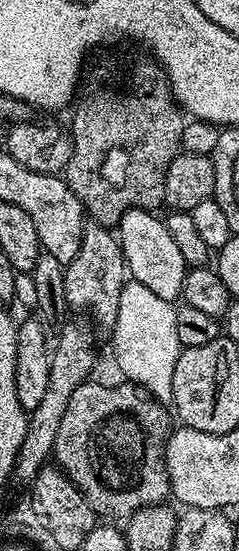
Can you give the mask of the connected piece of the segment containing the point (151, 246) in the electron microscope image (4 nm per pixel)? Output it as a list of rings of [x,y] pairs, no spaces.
[[[134,207],[123,215],[117,225],[119,243],[123,246],[123,256],[132,280],[145,285],[165,301],[174,304],[182,296],[183,282],[189,270],[185,257],[181,257],[181,249],[177,249],[173,241],[173,233],[169,233],[166,222],[158,219],[158,214],[150,210]]]

